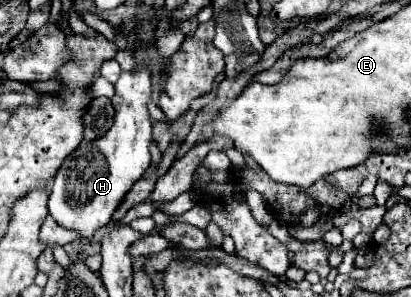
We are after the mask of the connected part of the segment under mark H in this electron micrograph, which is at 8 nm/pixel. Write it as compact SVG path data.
M138 67L134 73L122 71L114 87L114 125L104 137L86 143L88 151L94 151L94 155L98 153L100 157L104 157L104 161L80 161L80 149L76 149L58 169L48 199L48 213L54 217L54 221L80 233L84 241L90 241L100 227L112 221L112 213L118 209L118 203L122 203L126 191L130 191L130 187L144 175L146 167L150 167L152 163L148 151L152 141L152 121L146 107L148 99L152 97L148 69Z

